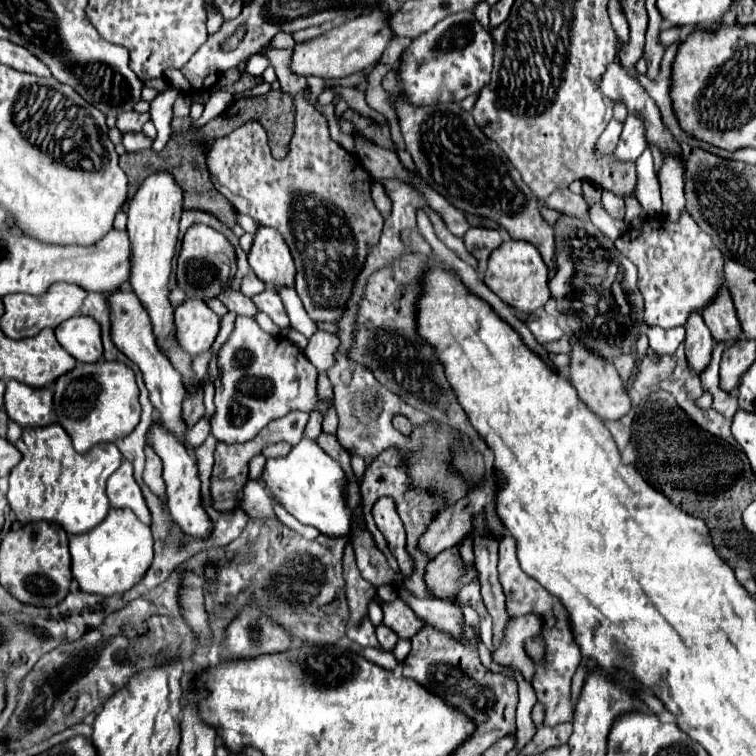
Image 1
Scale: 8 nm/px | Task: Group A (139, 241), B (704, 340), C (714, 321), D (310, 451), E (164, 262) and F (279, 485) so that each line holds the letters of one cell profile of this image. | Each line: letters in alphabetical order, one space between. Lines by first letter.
A E
B
C
D F

